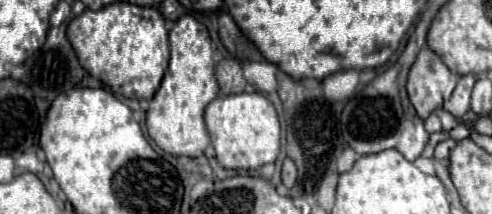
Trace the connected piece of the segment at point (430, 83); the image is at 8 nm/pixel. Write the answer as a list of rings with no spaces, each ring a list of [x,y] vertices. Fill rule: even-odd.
[[[421,49],[407,75],[407,93],[421,119],[427,119],[433,109],[441,107],[457,85],[457,75],[451,73],[441,57],[431,49]]]

